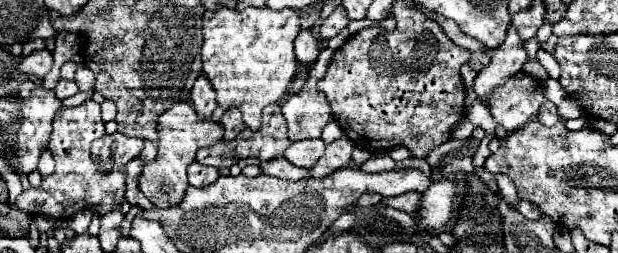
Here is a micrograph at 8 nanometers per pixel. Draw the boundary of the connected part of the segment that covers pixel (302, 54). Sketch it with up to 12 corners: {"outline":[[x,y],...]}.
{"outline":[[302,29],[294,41],[296,59],[302,65],[316,61],[318,43],[310,29]]}

